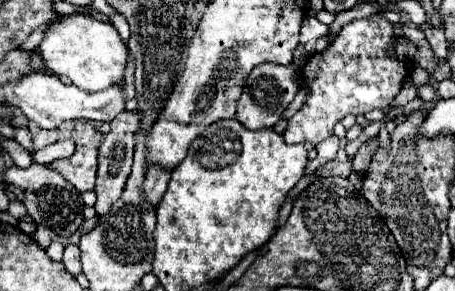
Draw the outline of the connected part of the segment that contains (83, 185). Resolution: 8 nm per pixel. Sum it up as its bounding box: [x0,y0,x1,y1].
[51,120,105,192]

